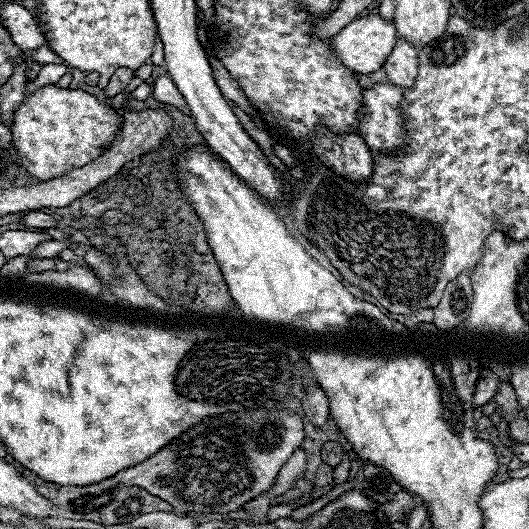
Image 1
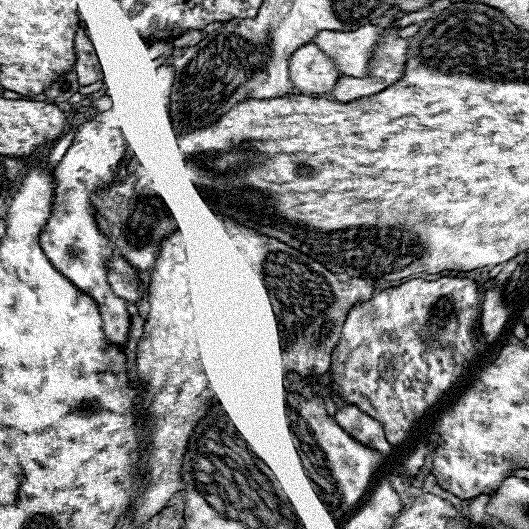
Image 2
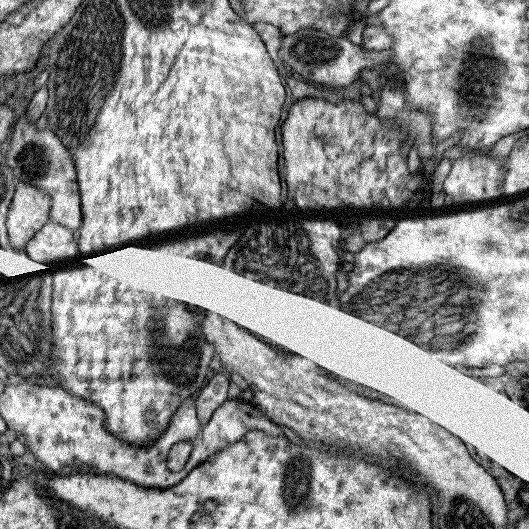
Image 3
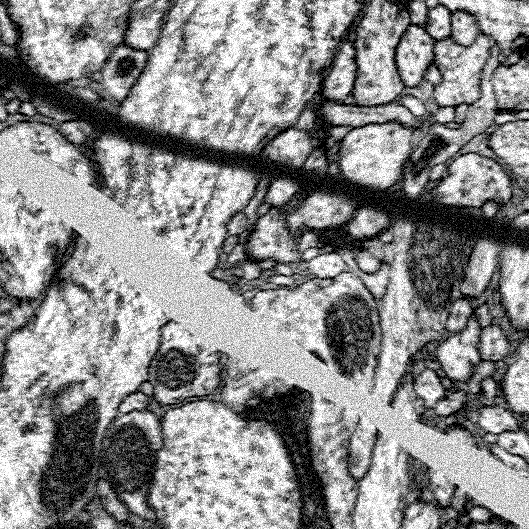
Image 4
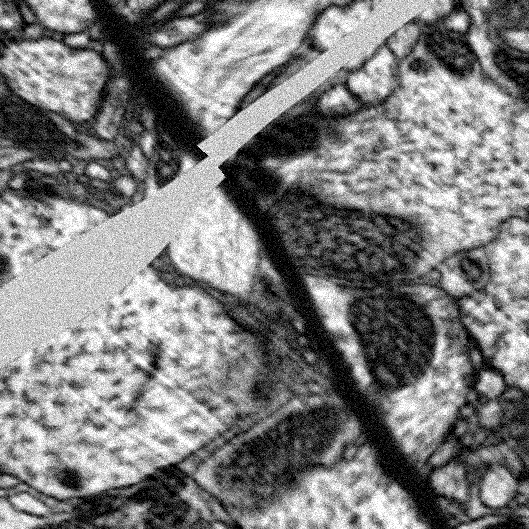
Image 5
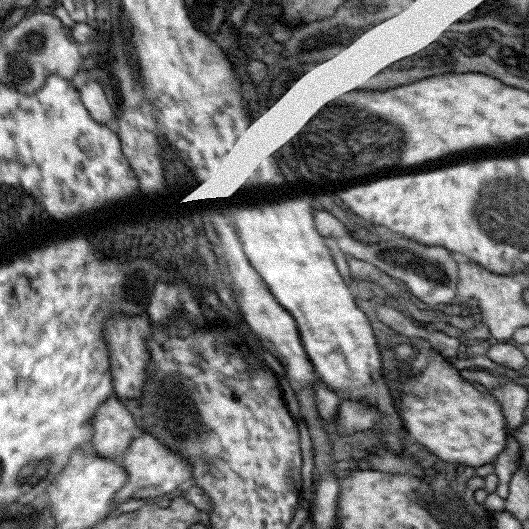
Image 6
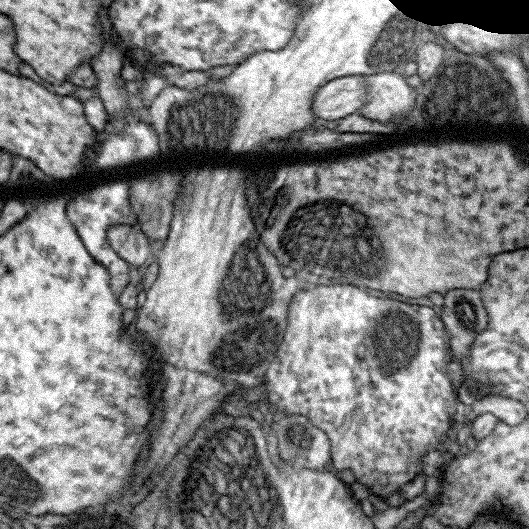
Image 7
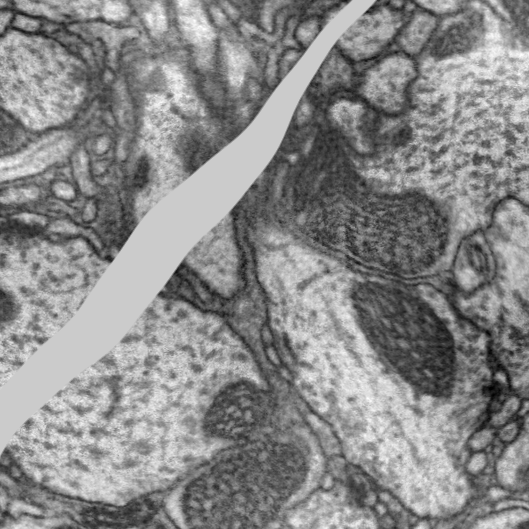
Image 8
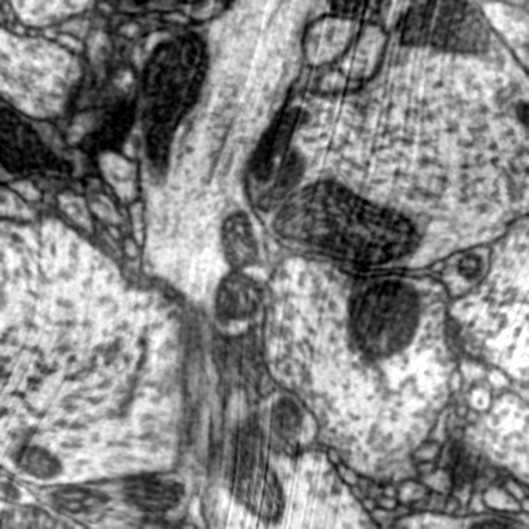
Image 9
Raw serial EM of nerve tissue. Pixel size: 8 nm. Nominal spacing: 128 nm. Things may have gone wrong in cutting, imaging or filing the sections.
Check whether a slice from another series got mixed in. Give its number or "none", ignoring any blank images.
4

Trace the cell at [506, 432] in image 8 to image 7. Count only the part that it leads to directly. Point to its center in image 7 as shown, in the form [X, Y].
[483, 427]

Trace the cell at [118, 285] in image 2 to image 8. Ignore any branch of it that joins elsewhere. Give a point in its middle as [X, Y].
[63, 190]

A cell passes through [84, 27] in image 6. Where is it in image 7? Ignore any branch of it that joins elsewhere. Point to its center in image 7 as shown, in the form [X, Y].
[416, 488]

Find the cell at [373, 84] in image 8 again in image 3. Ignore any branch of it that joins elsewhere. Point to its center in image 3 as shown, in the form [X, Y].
[28, 212]

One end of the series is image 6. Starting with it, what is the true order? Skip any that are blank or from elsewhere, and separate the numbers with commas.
6, 1, 8, 5, 9, 7, 2, 3

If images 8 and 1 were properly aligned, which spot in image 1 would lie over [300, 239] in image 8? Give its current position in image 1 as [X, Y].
[288, 254]

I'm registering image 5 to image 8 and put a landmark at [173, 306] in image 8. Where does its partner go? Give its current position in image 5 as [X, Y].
[187, 292]

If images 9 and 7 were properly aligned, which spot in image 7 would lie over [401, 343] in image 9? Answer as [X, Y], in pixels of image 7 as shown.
[409, 374]

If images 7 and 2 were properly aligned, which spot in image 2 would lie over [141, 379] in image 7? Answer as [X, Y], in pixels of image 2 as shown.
[153, 393]

